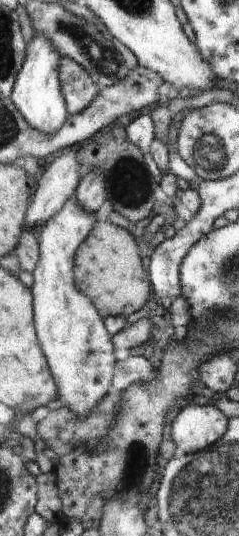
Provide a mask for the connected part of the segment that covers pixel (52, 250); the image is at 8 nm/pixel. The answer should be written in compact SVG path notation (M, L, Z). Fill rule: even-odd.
M75 195L69 198L63 208L36 231L39 262L32 274L30 290L35 307L37 338L60 390L59 398L71 414L85 418L107 395L117 364L104 319L92 299L76 286L76 250L87 240L98 221L95 214L85 212L75 198Z

